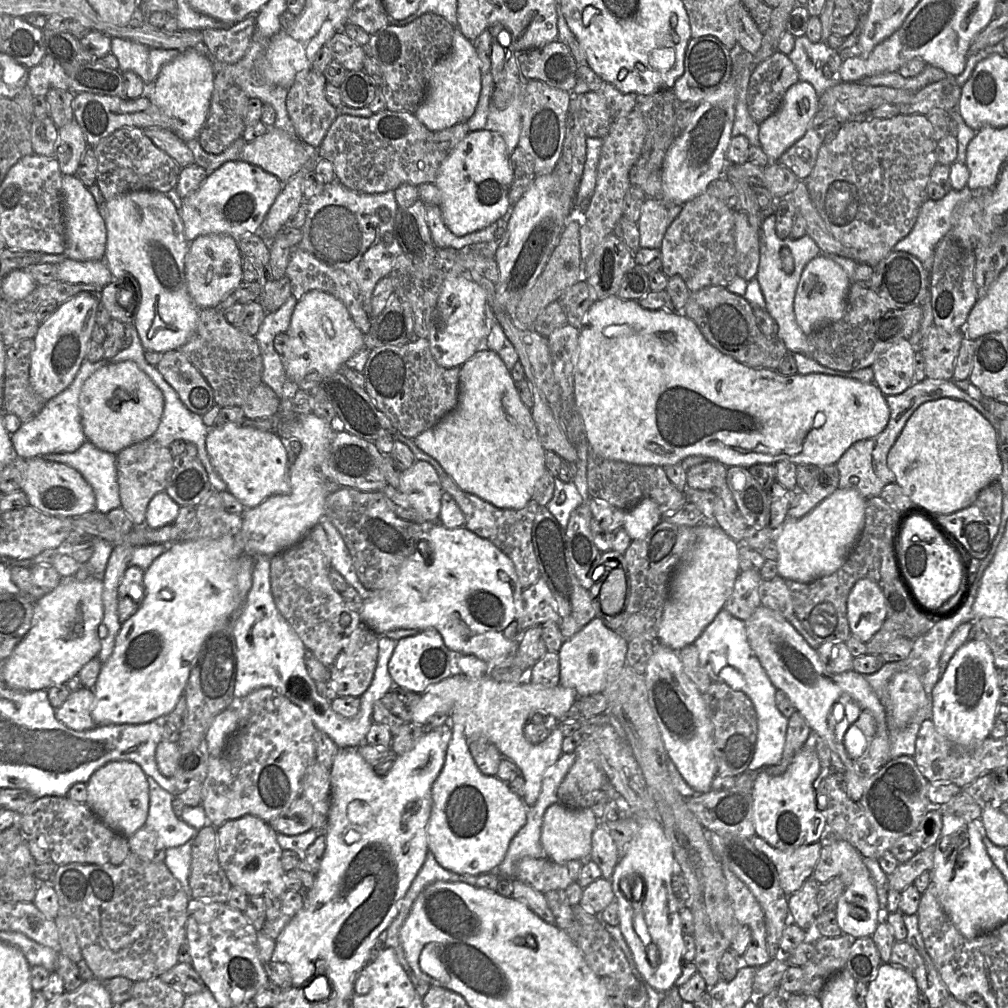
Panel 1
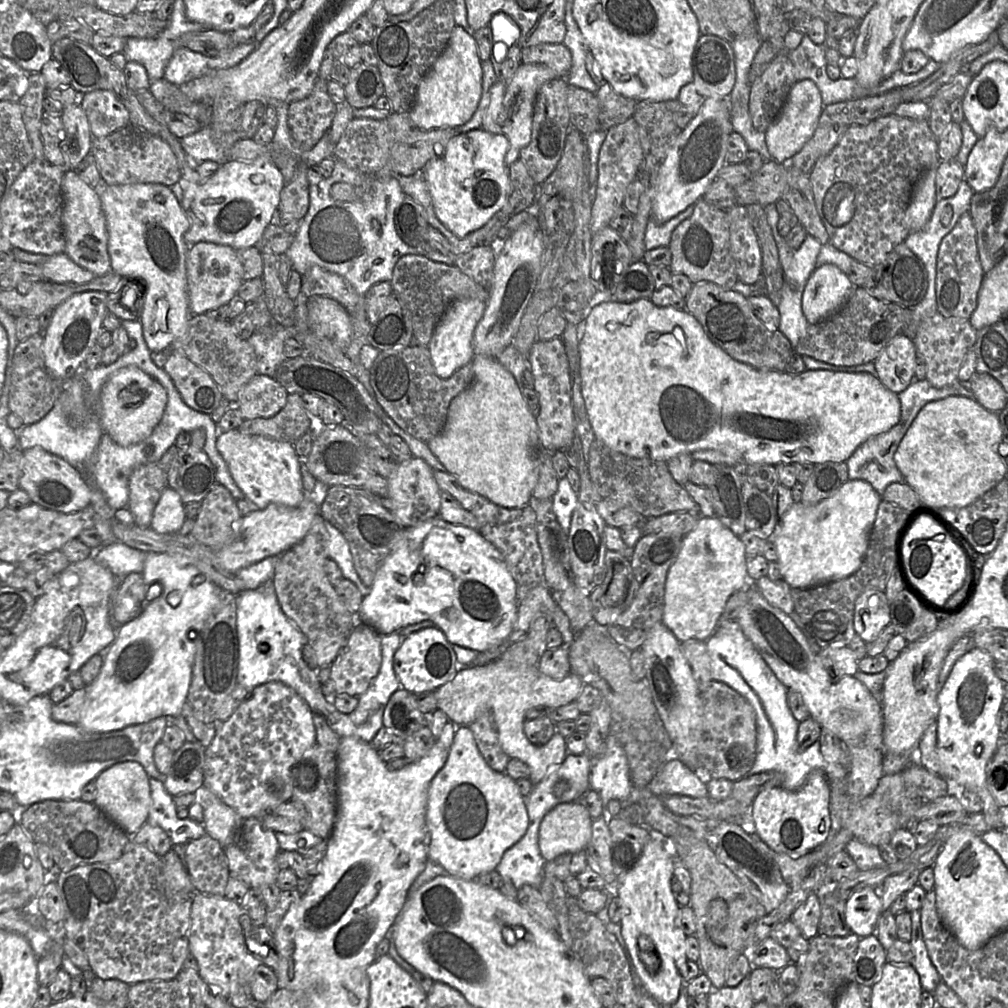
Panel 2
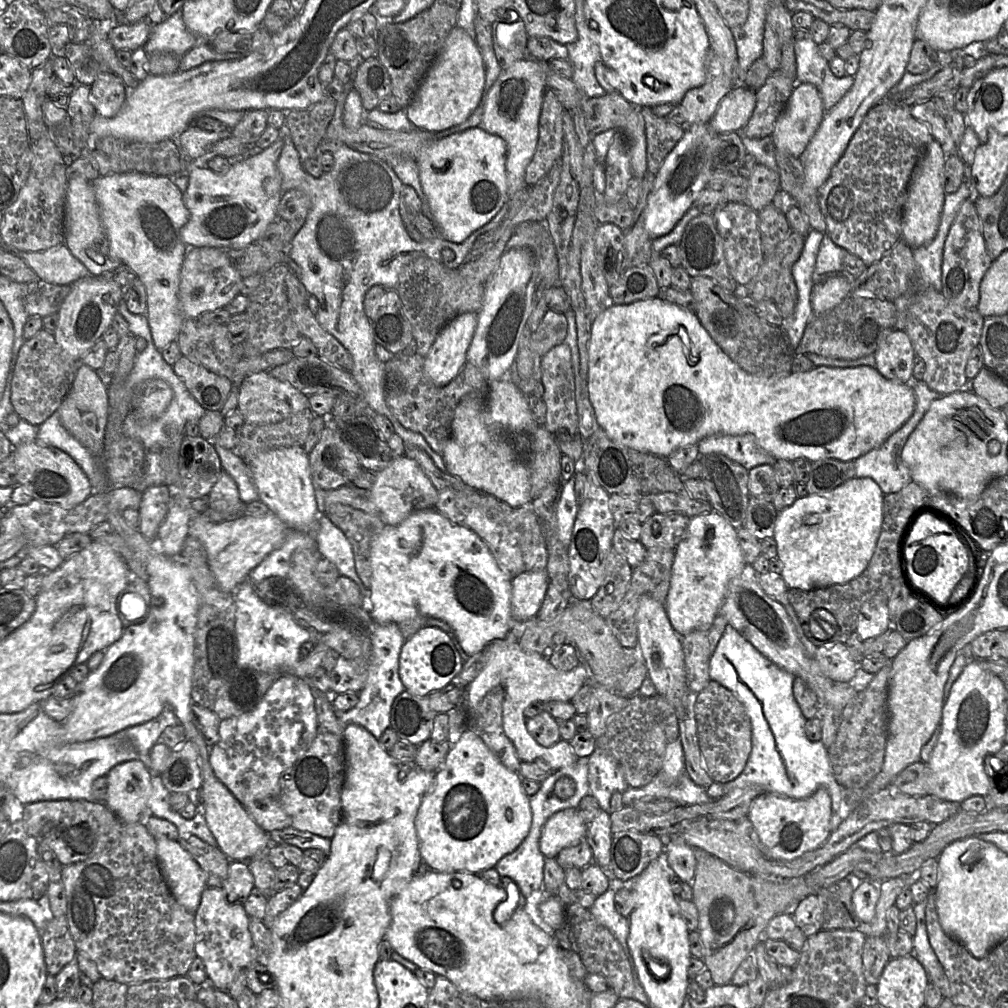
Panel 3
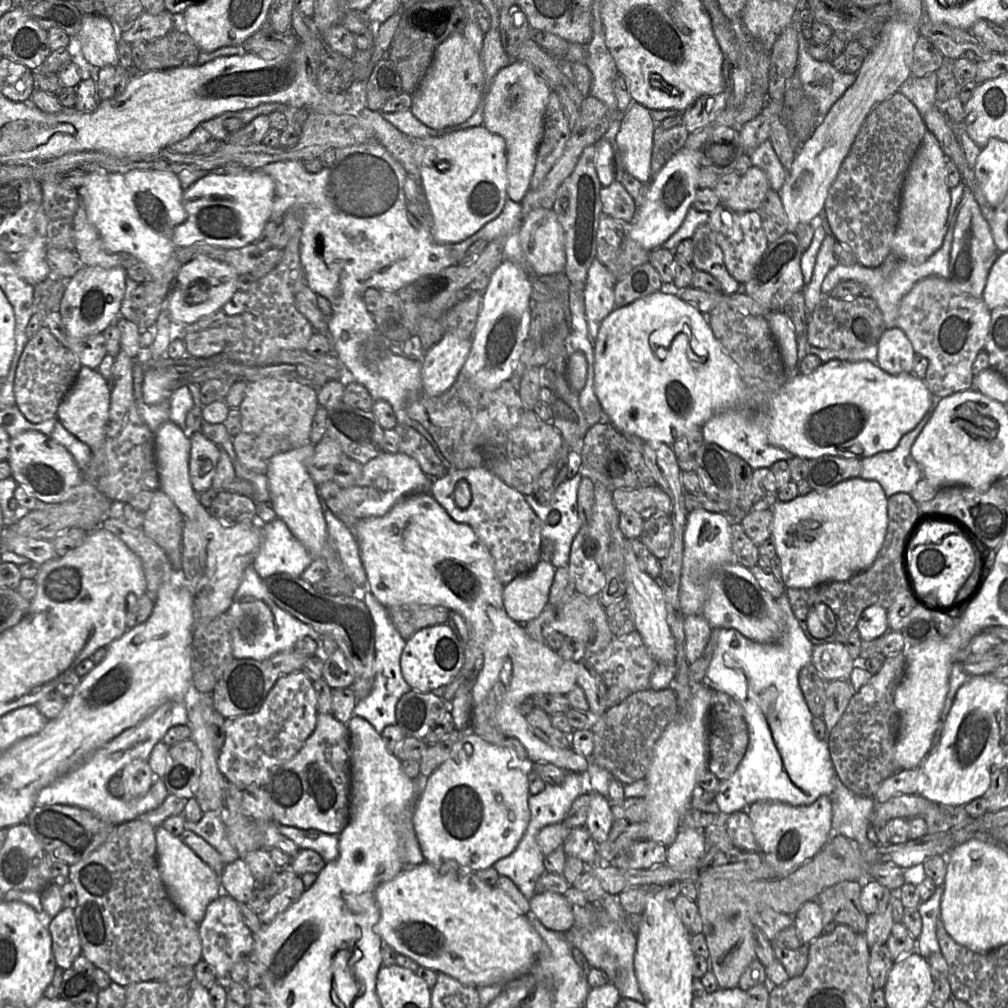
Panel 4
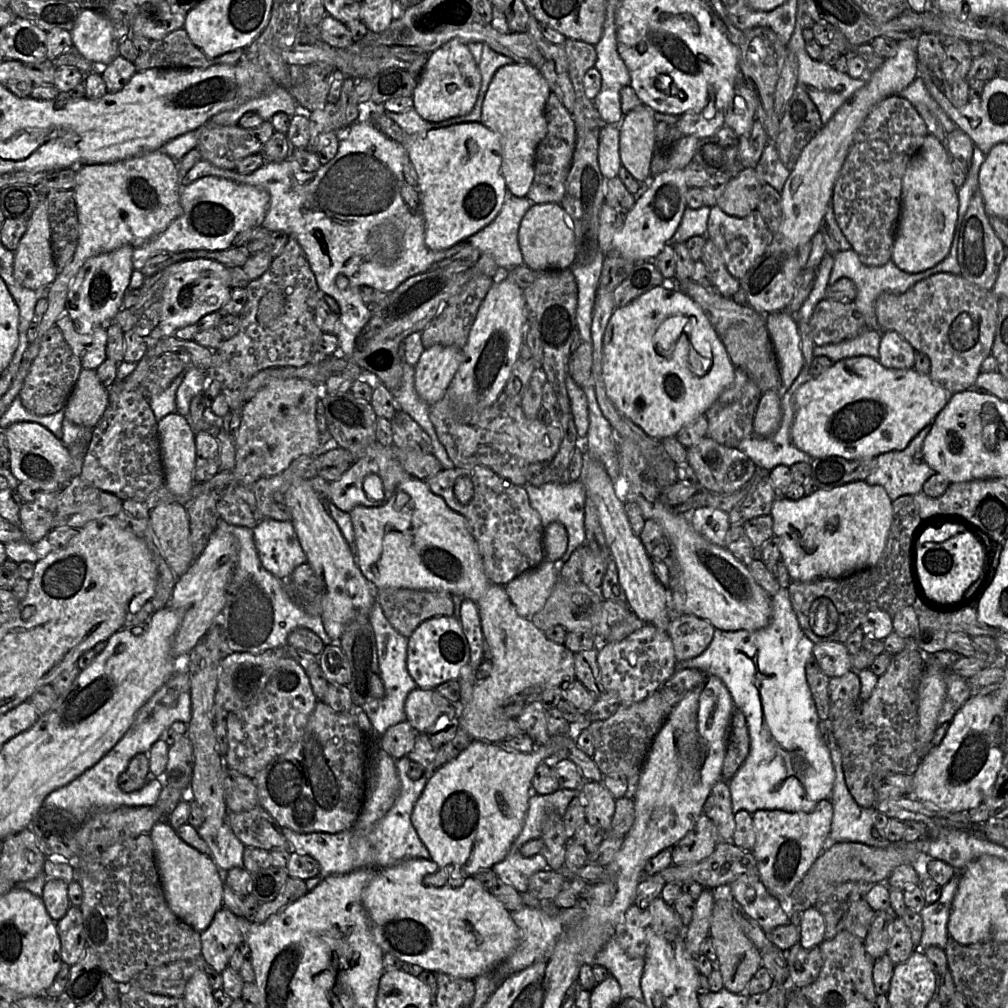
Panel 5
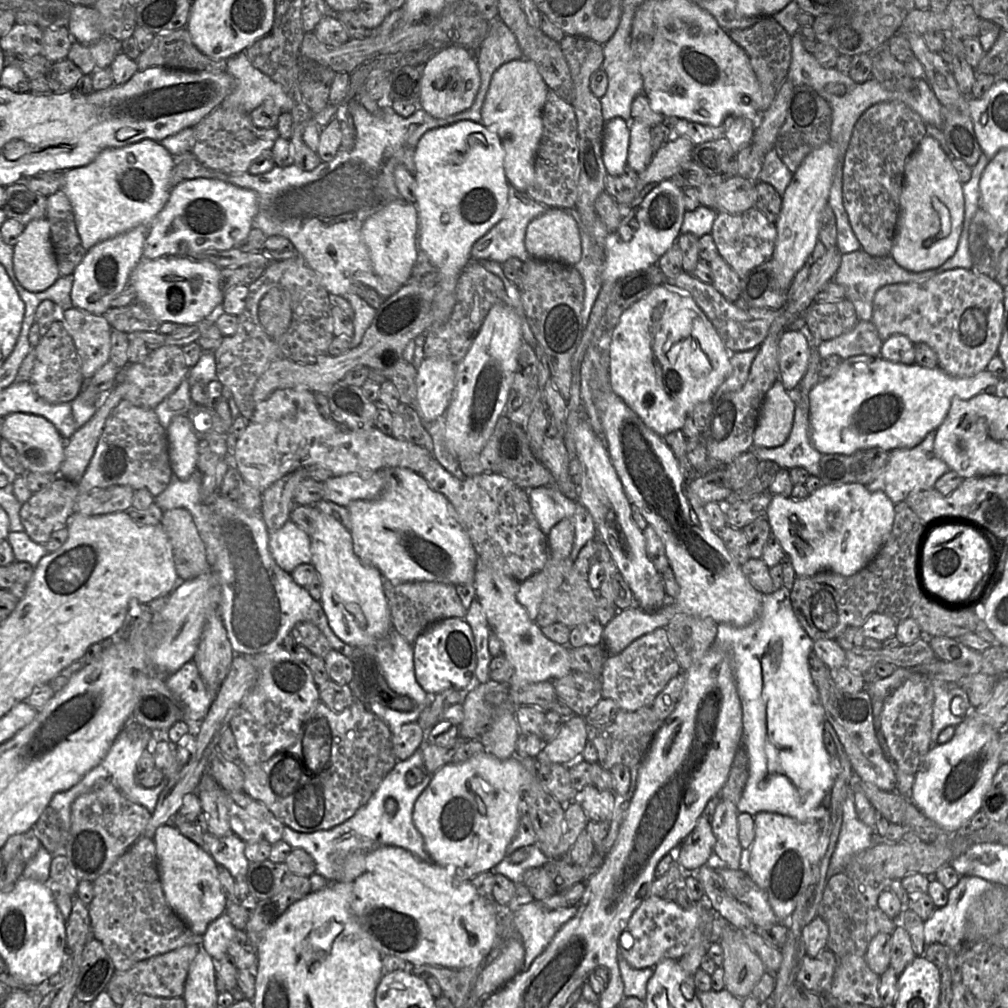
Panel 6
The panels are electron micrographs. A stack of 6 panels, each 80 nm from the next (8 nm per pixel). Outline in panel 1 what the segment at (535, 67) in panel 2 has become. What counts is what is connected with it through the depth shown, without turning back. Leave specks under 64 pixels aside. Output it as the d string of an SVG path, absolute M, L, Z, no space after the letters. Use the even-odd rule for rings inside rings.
M522 93L504 109L497 109L490 102L490 112L485 129L499 133L505 140L508 154L519 144L521 131Z

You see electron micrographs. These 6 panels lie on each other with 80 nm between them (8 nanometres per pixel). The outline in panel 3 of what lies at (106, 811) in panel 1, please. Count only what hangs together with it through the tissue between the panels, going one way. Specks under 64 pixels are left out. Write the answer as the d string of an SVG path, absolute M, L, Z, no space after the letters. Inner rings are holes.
M139 760L114 766L106 775L105 805L124 824L144 821L151 794L152 772Z

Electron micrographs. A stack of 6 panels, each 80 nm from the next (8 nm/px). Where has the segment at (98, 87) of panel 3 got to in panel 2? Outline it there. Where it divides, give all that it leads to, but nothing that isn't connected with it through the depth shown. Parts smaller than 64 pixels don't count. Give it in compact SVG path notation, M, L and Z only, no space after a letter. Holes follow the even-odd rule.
M111 91L80 94L79 103L88 118L93 138L103 138L130 124L129 111Z

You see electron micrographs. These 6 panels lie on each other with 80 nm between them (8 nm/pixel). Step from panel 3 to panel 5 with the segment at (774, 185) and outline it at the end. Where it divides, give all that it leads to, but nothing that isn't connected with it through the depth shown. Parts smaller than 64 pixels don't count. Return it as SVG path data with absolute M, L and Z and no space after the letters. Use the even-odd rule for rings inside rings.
M744 168L729 181L716 205L730 216L745 217L757 209L762 184L755 168Z

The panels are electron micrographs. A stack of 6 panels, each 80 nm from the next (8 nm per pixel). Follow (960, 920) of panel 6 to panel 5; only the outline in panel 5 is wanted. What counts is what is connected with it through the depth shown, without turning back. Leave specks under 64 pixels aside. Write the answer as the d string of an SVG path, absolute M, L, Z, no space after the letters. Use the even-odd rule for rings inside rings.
M957 875L947 884L942 886L940 898L932 903L926 904L920 911L923 920L923 933L919 950L926 950L930 946L945 948L950 936L947 924L951 913L951 906L958 888L959 877Z

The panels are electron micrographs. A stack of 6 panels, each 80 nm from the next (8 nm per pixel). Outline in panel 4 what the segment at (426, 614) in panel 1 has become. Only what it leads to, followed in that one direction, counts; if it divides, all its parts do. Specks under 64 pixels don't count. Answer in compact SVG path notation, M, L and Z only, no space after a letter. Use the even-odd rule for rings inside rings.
M423 492L403 498L384 516L360 519L355 537L362 565L378 602L388 610L402 606L443 606L459 613L469 626L462 671L480 672L484 644L492 632L487 609L504 608L505 585L497 578L492 556L474 530L467 524L454 521L430 492Z

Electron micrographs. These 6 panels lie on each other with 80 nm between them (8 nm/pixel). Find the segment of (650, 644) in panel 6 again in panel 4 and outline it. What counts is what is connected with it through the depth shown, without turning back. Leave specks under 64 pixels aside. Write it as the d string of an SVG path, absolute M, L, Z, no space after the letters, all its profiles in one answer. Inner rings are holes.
M636 630L622 637L615 637L600 653L587 654L583 663L591 665L596 670L607 688L619 686L632 693L649 689L650 677L657 665Z

